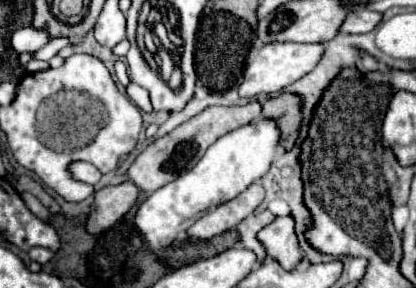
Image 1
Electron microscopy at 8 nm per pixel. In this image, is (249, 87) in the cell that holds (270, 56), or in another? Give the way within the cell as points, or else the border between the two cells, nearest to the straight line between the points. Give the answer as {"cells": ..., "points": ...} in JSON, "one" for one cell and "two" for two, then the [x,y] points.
{"cells":"one","points":[[269,77]]}

